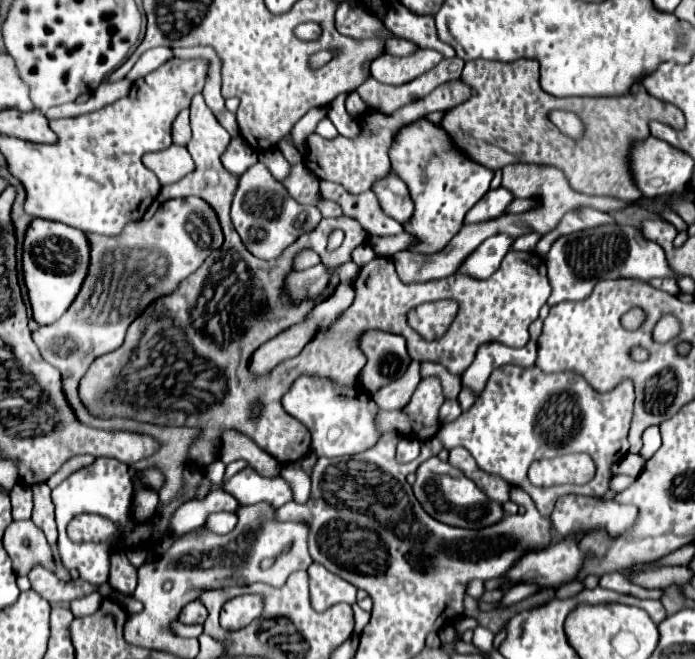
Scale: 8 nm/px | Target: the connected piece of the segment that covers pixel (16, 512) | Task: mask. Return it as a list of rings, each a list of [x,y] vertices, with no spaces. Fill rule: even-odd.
[[[13,486],[11,490],[11,504],[13,504],[13,520],[29,520],[33,510],[33,498],[29,486]]]

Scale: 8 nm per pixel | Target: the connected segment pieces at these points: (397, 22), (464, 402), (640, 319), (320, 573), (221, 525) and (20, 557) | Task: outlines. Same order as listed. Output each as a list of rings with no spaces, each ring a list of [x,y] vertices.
[[[395,4],[389,10],[387,18],[385,18],[385,26],[395,36],[405,38],[405,40],[411,40],[411,42],[415,42],[421,48],[433,48],[433,50],[441,52],[443,58],[453,58],[455,56],[453,48],[437,38],[437,30],[435,30],[433,24],[435,24],[433,16],[415,14],[415,12],[407,10],[401,4]]]
[[[463,387],[457,399],[462,412],[466,412],[475,403],[477,396],[470,389]]]
[[[629,310],[623,318],[621,318],[621,324],[627,328],[627,330],[637,330],[637,326],[641,326],[645,322],[645,312],[643,310]]]
[[[313,562],[309,566],[307,574],[309,574],[309,594],[311,594],[313,610],[323,612],[337,602],[347,602],[347,604],[355,602],[357,588],[353,584],[345,582],[343,578],[331,574],[321,564]]]
[[[229,512],[209,514],[209,518],[205,520],[205,526],[215,534],[229,534],[235,528],[235,524],[237,524],[237,516]]]
[[[11,522],[5,530],[3,544],[17,576],[27,576],[33,566],[45,566],[51,572],[56,570],[51,546],[33,522]]]

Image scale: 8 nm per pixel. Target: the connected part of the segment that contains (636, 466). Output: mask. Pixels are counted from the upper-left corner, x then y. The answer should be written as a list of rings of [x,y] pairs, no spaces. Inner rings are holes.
[[[627,454],[627,458],[623,458],[621,462],[617,462],[617,466],[613,466],[613,474],[629,474],[629,476],[639,476],[639,472],[643,470],[645,460],[639,454]]]

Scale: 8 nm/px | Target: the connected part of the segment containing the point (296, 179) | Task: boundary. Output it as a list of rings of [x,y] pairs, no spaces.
[[[303,162],[291,166],[291,174],[283,184],[297,202],[311,206],[319,202],[319,178],[307,170]]]

